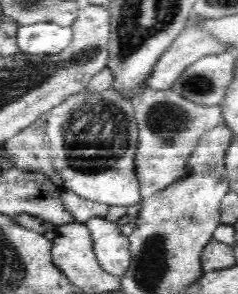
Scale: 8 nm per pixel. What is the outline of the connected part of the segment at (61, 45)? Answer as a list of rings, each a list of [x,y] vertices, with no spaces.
[[[39,22],[18,26],[17,45],[23,54],[31,57],[57,55],[71,43],[71,27],[61,27],[53,22]]]

